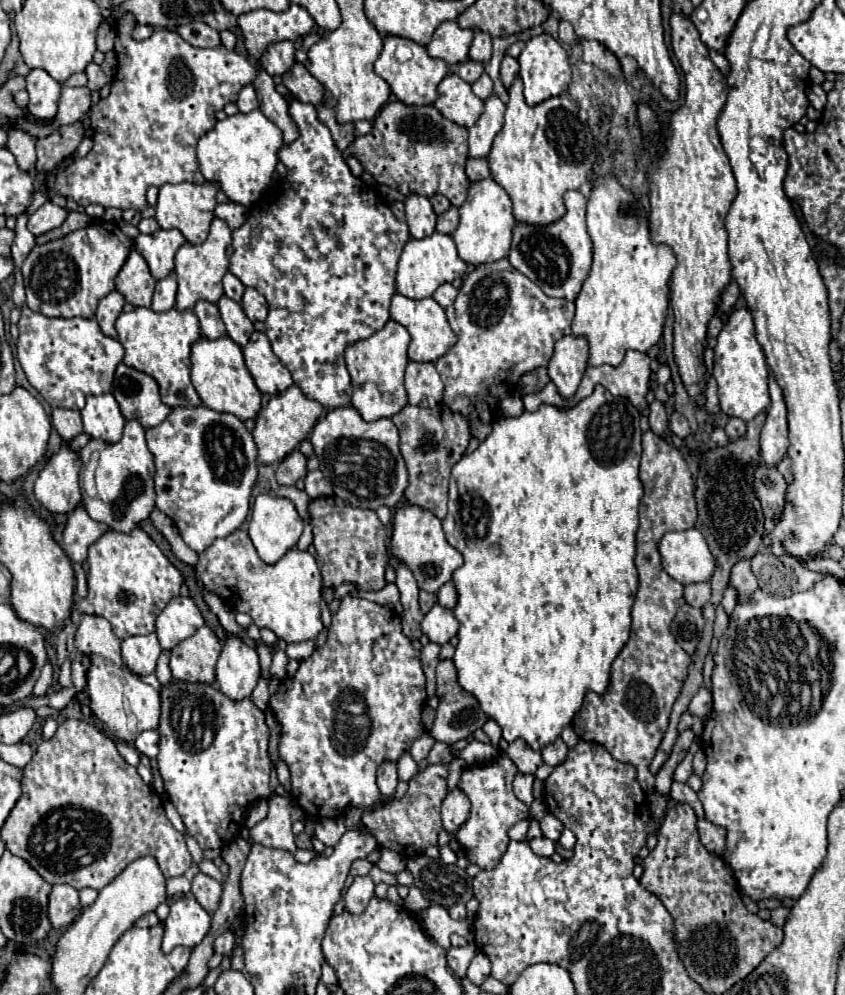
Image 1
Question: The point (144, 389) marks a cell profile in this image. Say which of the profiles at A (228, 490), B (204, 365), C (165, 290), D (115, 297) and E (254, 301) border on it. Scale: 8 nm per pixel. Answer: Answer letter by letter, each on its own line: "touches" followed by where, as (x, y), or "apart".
A: touches (162, 422)
B: apart
C: apart
D: apart
E: apart

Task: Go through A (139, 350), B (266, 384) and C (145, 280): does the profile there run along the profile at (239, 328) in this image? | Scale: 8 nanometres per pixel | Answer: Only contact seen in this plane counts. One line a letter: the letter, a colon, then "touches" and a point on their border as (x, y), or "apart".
A: apart
B: touches (248, 339)
C: apart

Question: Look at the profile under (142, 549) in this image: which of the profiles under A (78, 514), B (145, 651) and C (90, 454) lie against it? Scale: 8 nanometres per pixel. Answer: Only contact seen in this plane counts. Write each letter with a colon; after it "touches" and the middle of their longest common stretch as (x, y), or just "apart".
A: touches (94, 542)
B: touches (138, 634)
C: touches (122, 532)

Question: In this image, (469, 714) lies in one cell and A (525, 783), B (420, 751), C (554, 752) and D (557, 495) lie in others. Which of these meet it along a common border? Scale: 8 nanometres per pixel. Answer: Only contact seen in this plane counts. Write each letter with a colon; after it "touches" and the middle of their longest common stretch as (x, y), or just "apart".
A: apart
B: touches (432, 736)
C: apart
D: touches (467, 691)

